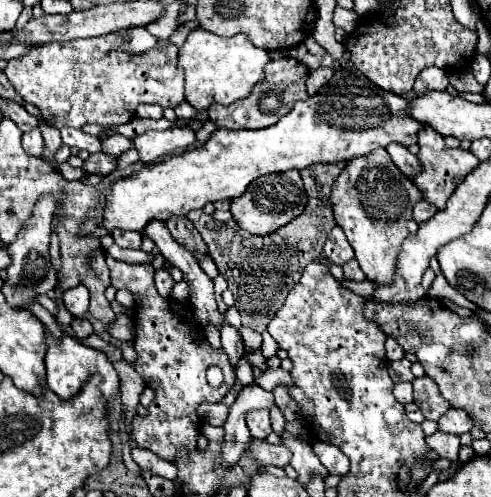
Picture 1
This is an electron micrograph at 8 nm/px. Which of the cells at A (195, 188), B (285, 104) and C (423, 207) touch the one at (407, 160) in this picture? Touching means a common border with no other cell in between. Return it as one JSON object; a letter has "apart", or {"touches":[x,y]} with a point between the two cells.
{"A":{"touches":[398,143]},"B":"apart","C":"apart"}

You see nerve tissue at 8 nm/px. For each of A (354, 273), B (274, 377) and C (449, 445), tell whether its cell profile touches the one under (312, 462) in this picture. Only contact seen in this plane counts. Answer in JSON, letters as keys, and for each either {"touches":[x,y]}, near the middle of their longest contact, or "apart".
{"A":"apart","B":"apart","C":"apart"}

